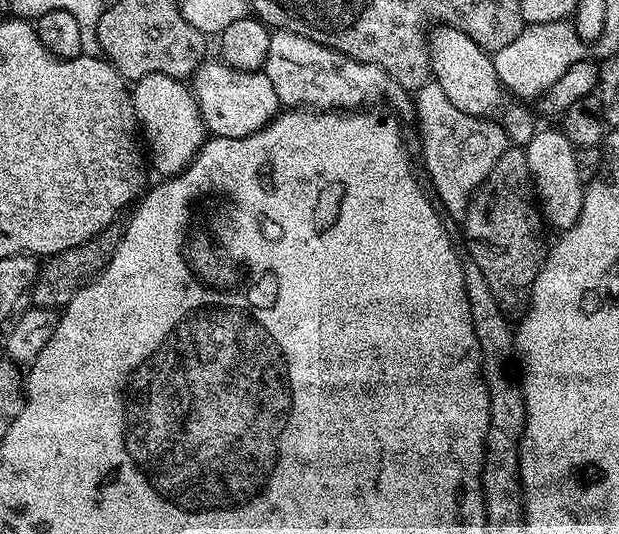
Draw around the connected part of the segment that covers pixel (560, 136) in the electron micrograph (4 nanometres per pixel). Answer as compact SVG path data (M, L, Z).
M560 129L537 130L529 143L524 147L528 159L531 184L534 186L536 201L543 220L550 226L554 225L558 231L565 231L574 225L582 210L584 184L578 179L576 172L575 146L567 139L565 133Z

